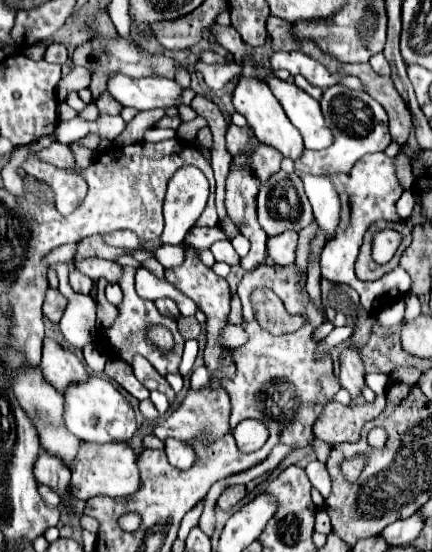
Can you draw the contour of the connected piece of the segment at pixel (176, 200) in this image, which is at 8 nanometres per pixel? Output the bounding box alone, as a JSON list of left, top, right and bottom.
[142,165,209,250]

